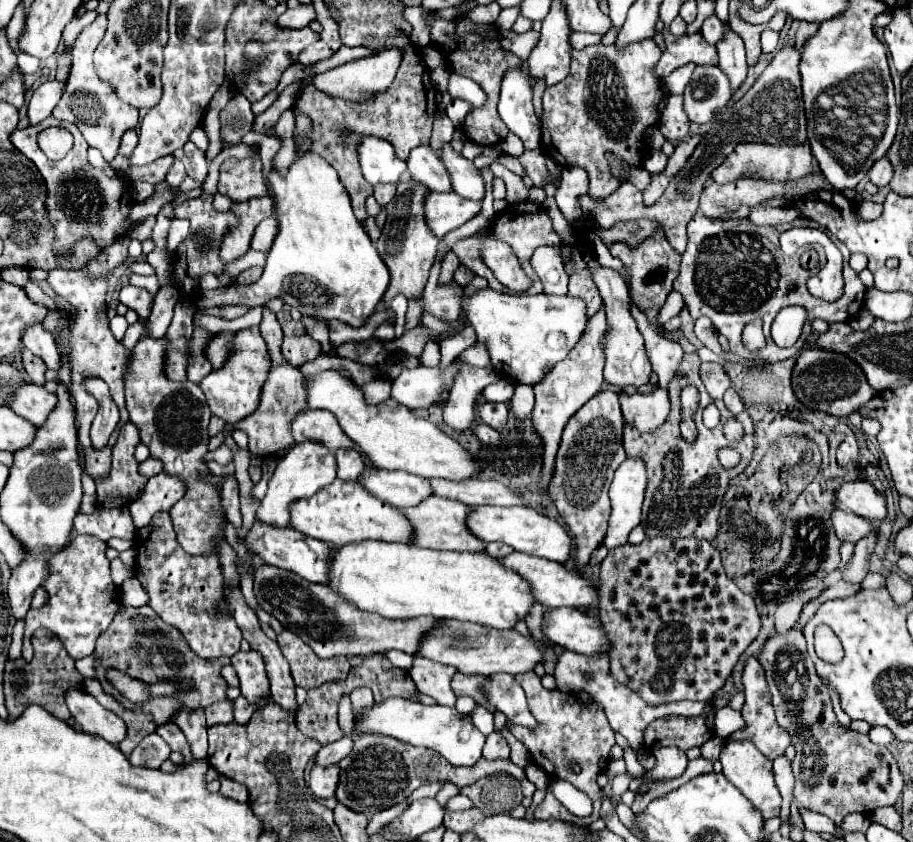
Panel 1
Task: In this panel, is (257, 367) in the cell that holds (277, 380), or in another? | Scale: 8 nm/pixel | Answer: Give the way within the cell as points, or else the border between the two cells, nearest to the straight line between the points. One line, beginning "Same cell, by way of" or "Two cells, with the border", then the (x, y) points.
Two cells, with the border (235, 425), (249, 417), (251, 412), (254, 412), (259, 407), (261, 390), (271, 369), (271, 357), (259, 327)

